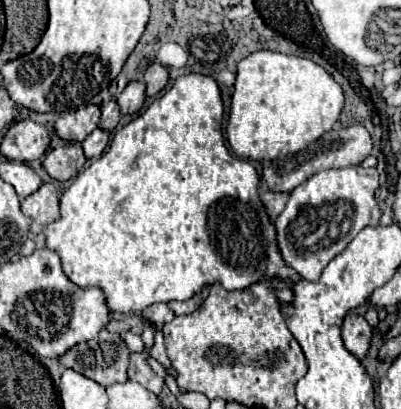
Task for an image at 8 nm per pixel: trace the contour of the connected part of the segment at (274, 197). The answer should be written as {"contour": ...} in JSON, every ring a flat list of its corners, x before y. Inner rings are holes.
{"contour":[[264,183,260,185,260,199,264,199,264,207,270,215,270,219,274,221,286,207,286,201,288,201,290,193,280,193,280,191,270,191]]}

